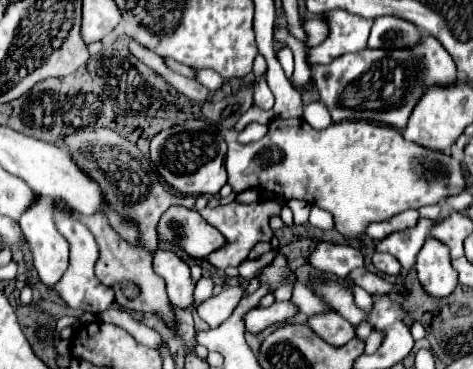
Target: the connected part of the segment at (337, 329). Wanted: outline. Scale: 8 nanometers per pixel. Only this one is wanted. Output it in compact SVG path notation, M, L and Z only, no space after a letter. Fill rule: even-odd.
M336 312L312 316L310 318L310 328L322 340L326 340L332 346L344 346L348 340L352 340L356 336L356 330L352 328L352 324Z

